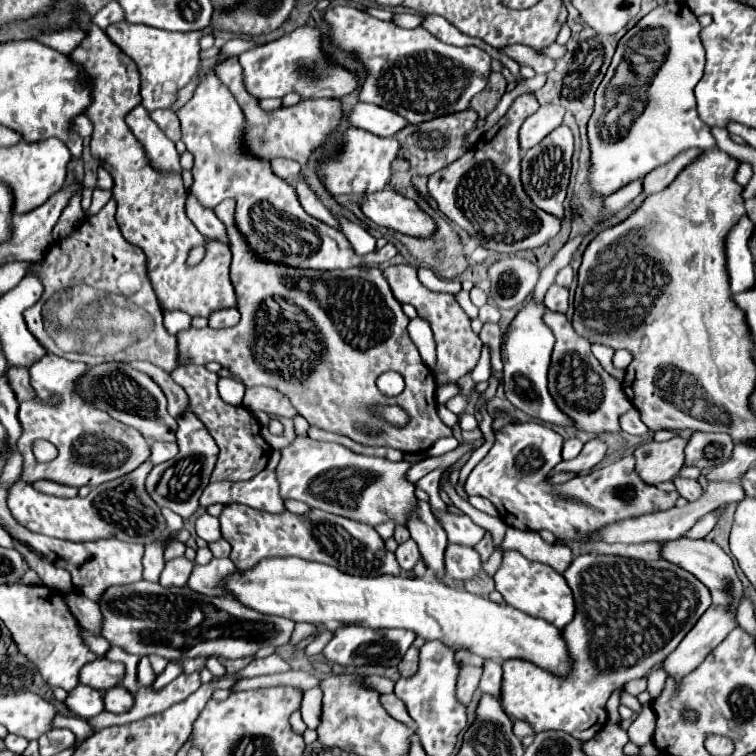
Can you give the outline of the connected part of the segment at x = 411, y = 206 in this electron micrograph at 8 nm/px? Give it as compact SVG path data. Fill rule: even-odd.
M382 190L370 194L360 206L362 212L378 226L386 226L414 238L430 238L436 232L434 218L400 192Z

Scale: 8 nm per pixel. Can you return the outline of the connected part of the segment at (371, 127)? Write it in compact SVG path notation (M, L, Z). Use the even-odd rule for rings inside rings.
M360 102L350 114L350 124L362 130L368 130L376 136L394 136L404 126L408 126L408 120L392 110L384 110L376 104Z

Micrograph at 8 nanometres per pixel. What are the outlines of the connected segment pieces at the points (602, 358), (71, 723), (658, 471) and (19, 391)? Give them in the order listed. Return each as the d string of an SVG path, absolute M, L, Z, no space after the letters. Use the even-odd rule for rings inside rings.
M594 344L594 346L592 346L592 354L598 358L598 362L604 366L604 370L608 370L610 376L616 376L620 382L624 380L624 370L614 368L614 364L612 364L612 356L614 356L614 350L612 350L612 348Z
M57 715L52 722L52 728L68 728L70 729L76 737L76 742L81 745L81 743L88 737L91 736L93 732L92 726L87 720L81 719L76 716L61 716Z
M674 436L666 442L648 440L634 450L636 472L646 484L658 484L678 476L684 466L684 446L686 438Z
M10 366L6 374L8 374L8 382L12 382L12 392L16 394L18 402L24 402L34 396L30 386L30 376L28 370L24 370L24 366Z

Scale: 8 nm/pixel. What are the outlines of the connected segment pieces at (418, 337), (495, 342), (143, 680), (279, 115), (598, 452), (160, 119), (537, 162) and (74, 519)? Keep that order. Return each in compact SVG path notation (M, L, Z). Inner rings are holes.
M420 316L412 318L408 324L408 332L410 332L410 338L414 340L414 344L418 346L424 364L428 364L428 368L434 370L434 366L436 366L436 342L432 338L432 330L430 330L428 320L424 320Z
M484 324L480 330L480 338L484 346L490 348L490 362L494 370L502 370L502 360L500 360L500 346L502 346L502 332L498 324Z
M140 658L140 664L138 664L138 680L140 680L140 684L150 688L154 678L156 678L156 674L154 674L154 670L150 666L150 660L148 658Z
M230 56L228 60L220 62L216 66L216 76L222 84L230 88L236 102L240 104L244 116L246 116L246 146L252 154L274 160L274 158L290 158L300 162L302 166L308 162L312 152L320 146L324 146L328 134L332 134L340 122L342 122L342 102L340 100L300 100L296 106L290 108L278 108L274 112L264 112L258 106L258 100L248 96L242 84L242 68L238 64L236 56Z
M592 438L590 442L584 444L582 452L576 458L562 460L560 464L556 464L552 474L556 474L556 472L574 472L574 474L586 472L586 470L594 468L604 458L604 454L606 454L606 444L598 438Z
M156 110L150 114L150 118L158 124L158 128L172 140L178 142L180 132L178 132L178 116L172 110Z
M558 126L552 130L540 144L530 148L522 158L522 184L532 202L548 214L562 218L564 214L564 198L570 182L572 168L572 152L574 152L574 136L568 126Z
M144 462L140 468L136 468L132 474L126 474L124 478L110 480L108 486L96 486L86 498L74 496L74 498L58 498L44 492L38 492L22 478L14 482L12 490L8 490L8 510L20 526L54 536L64 538L72 542L84 542L84 540L100 540L100 538L120 538L124 542L138 542L138 544L150 544L160 538L160 534L166 530L166 520L160 512L160 506L152 502L150 494L144 490L144 478L152 470L152 462Z

